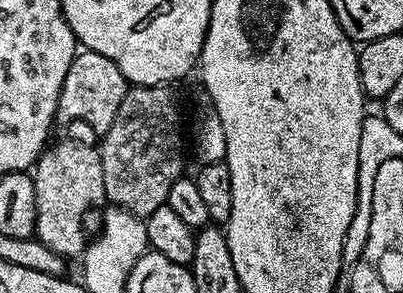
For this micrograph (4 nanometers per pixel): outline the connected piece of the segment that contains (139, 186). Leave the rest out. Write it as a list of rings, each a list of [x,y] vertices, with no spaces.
[[[164,86],[129,87],[126,98],[122,98],[122,106],[118,106],[118,114],[114,114],[114,122],[110,122],[110,130],[102,133],[101,140],[104,141],[99,141],[98,144],[105,201],[141,218],[146,218],[154,214],[154,210],[165,207],[170,186],[174,186],[174,182],[185,175],[186,132],[185,129],[184,132],[180,129],[180,108],[168,91]]]

